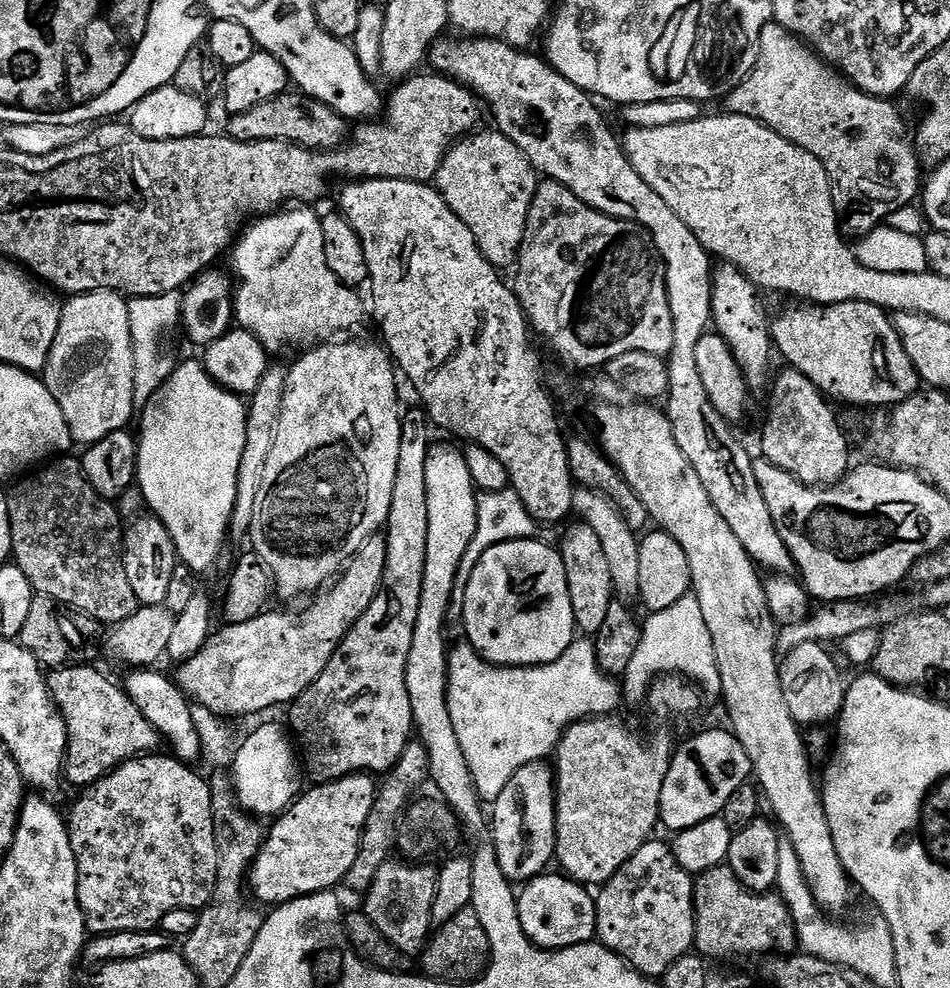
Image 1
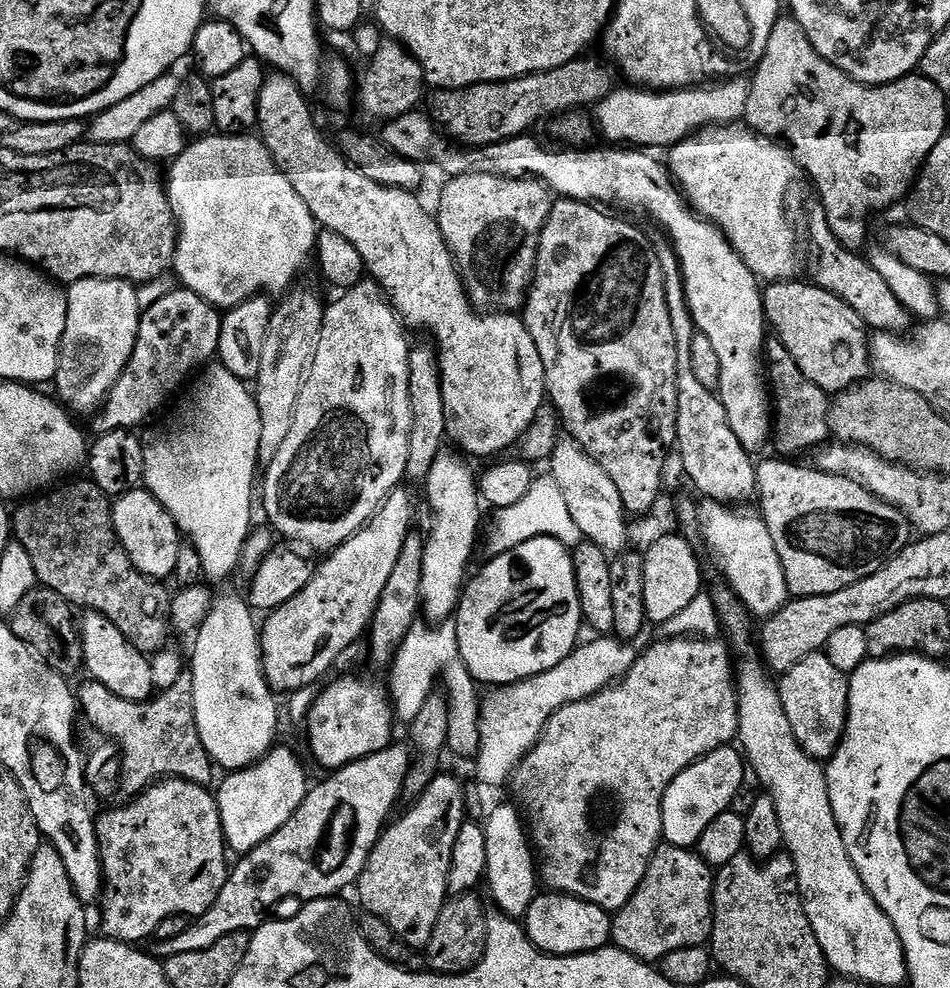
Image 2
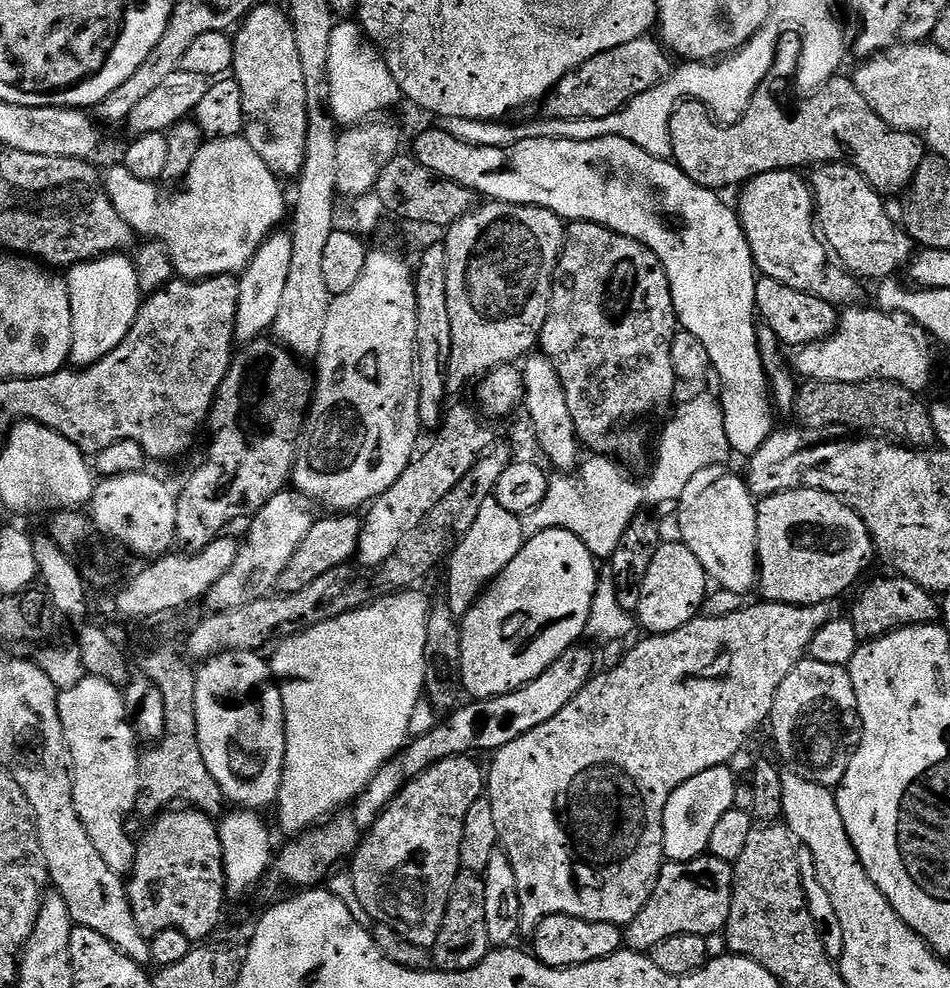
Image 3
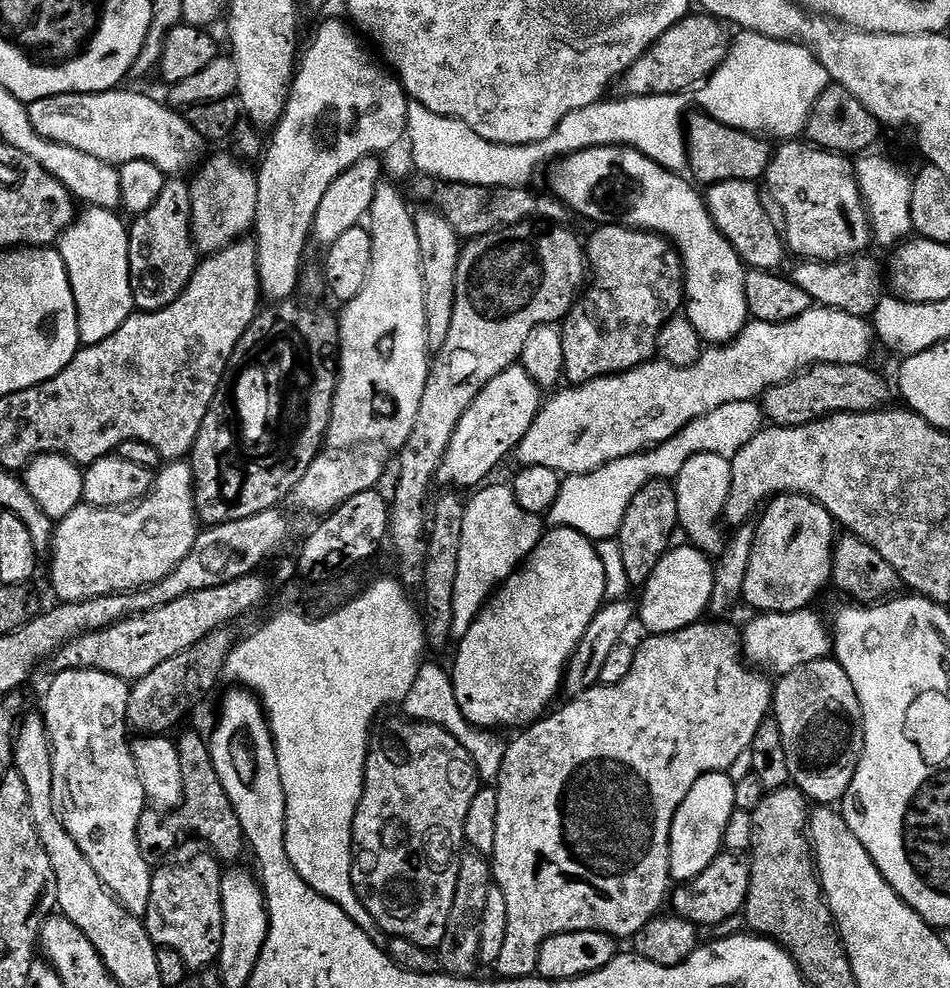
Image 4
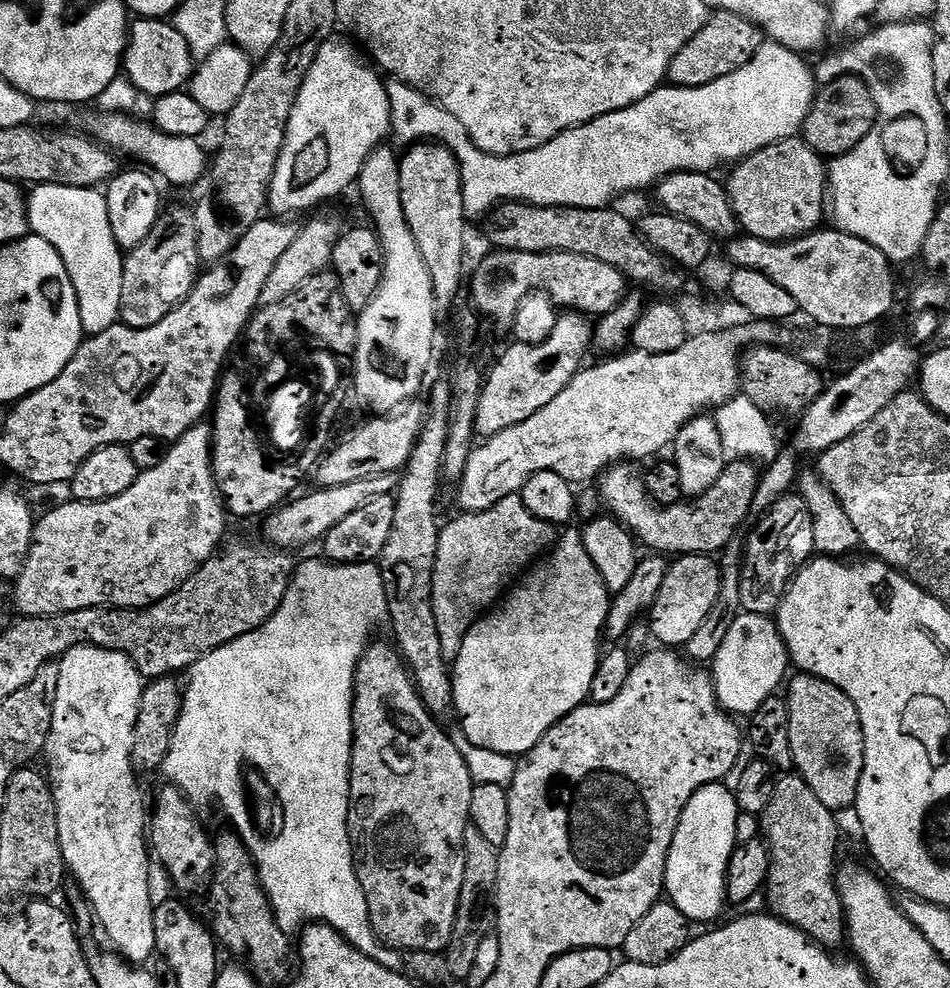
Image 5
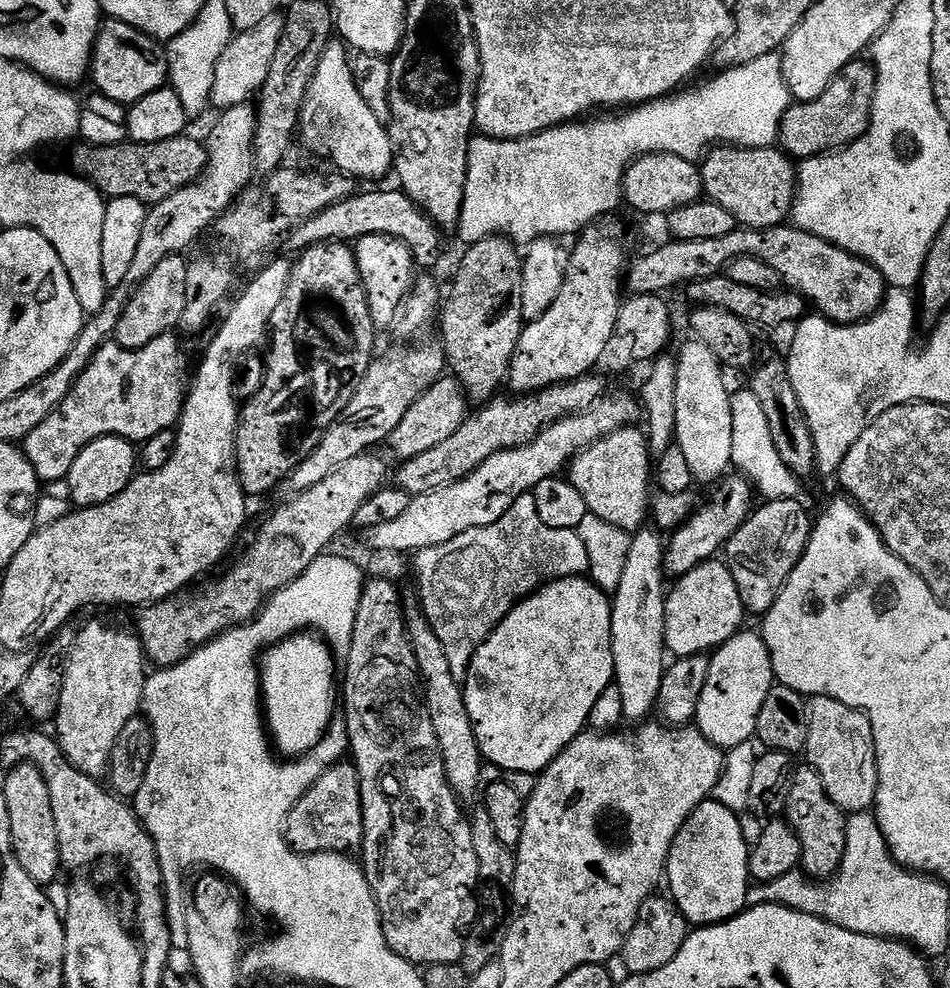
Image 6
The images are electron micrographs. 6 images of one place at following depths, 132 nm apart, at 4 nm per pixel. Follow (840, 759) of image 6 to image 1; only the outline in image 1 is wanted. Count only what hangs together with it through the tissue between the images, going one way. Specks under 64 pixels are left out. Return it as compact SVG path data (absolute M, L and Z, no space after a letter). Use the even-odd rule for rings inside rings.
M803 644L780 660L782 694L786 694L786 706L801 726L828 726L824 724L833 723L844 708L846 680L840 677L840 668L828 650L822 644Z

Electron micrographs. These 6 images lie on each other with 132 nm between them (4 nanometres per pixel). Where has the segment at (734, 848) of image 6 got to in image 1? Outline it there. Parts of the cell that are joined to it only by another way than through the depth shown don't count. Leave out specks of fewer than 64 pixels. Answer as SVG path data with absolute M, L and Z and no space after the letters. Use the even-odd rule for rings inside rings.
M731 731L700 732L692 736L684 745L677 747L672 754L672 761L666 774L666 782L662 782L662 798L660 799L660 824L668 827L672 834L686 830L690 826L698 826L698 822L706 822L712 816L723 813L726 802L738 786L749 783L753 775L752 763L738 738Z

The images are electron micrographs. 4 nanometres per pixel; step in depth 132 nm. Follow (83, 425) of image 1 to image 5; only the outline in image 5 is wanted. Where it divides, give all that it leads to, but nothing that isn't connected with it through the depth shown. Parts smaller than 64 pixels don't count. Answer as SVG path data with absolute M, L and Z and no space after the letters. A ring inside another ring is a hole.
M38 184L31 189L27 202L29 229L46 242L50 242L54 250L58 250L66 266L66 274L70 274L70 282L78 298L78 314L82 318L85 333L88 336L97 336L102 334L102 330L110 330L110 326L114 326L120 320L125 253L118 246L114 230L110 226L107 195L95 188L67 188L64 184Z

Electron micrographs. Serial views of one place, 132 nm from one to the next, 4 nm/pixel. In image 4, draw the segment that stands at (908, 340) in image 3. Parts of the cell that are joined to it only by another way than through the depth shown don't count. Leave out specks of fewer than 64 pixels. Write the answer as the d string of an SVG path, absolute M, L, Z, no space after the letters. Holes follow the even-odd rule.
M813 306L810 310L806 310L806 314L802 314L790 322L782 322L781 324L752 320L744 325L740 334L735 336L730 343L723 346L709 347L698 358L698 362L694 362L694 366L690 366L689 368L670 366L664 360L656 358L642 366L632 368L629 372L619 372L617 376L603 376L585 384L568 386L565 387L565 392L557 391L555 393L557 396L549 404L547 401L541 407L540 413L534 418L534 426L530 426L526 438L522 438L522 442L516 448L514 456L515 459L520 459L521 461L519 463L524 466L546 466L550 470L554 470L564 476L581 476L587 472L598 470L604 464L614 462L618 458L633 456L649 448L654 448L656 445L666 442L670 438L674 438L674 434L678 434L678 430L686 427L691 420L702 418L702 414L710 414L710 410L718 410L718 406L729 404L730 402L746 402L747 400L756 400L757 398L763 397L764 393L768 392L776 384L784 384L787 380L792 380L794 377L800 375L801 372L811 368L813 364L863 364L869 359L867 356L872 352L872 344L874 345L874 329L865 317L851 316L842 310L834 310L833 308Z

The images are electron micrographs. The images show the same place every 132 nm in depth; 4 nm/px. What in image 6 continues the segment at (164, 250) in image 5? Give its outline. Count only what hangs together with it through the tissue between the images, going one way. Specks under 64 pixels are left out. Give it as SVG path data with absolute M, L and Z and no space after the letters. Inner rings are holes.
M183 255L171 256L154 270L150 270L147 278L132 291L128 297L128 305L116 327L115 343L124 348L138 349L154 342L154 338L167 336L179 325L186 302L186 274L189 261Z

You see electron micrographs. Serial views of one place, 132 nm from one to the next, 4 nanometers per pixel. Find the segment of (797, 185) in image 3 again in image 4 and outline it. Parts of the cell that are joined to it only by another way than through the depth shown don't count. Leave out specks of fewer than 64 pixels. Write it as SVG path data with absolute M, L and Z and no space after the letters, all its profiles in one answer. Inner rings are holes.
M751 180L718 182L711 185L706 192L708 213L714 226L718 226L720 233L728 239L730 246L734 246L734 250L749 269L775 273L779 269L776 267L783 262L784 256L786 257L786 248L782 243L782 232L773 213L771 211L768 213L760 205L762 192L756 187Z

